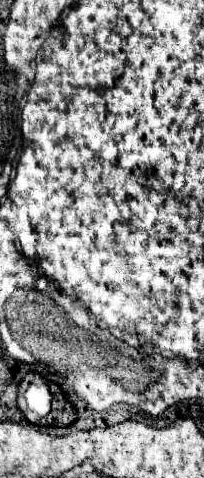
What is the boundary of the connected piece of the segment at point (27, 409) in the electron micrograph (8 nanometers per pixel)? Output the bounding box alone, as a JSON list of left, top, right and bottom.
[18,372,52,424]

